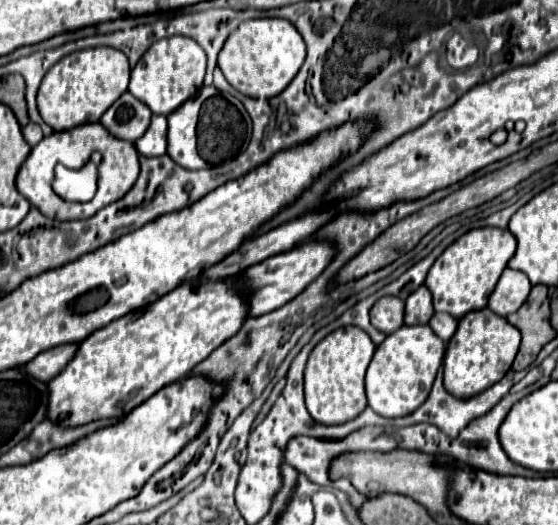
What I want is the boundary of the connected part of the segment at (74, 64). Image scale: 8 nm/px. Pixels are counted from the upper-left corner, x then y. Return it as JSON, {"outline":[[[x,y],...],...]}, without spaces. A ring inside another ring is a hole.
{"outline":[[[87,48],[65,56],[47,72],[43,88],[37,92],[39,114],[53,130],[71,130],[81,124],[99,122],[103,112],[127,90],[129,60],[117,48]]]}

